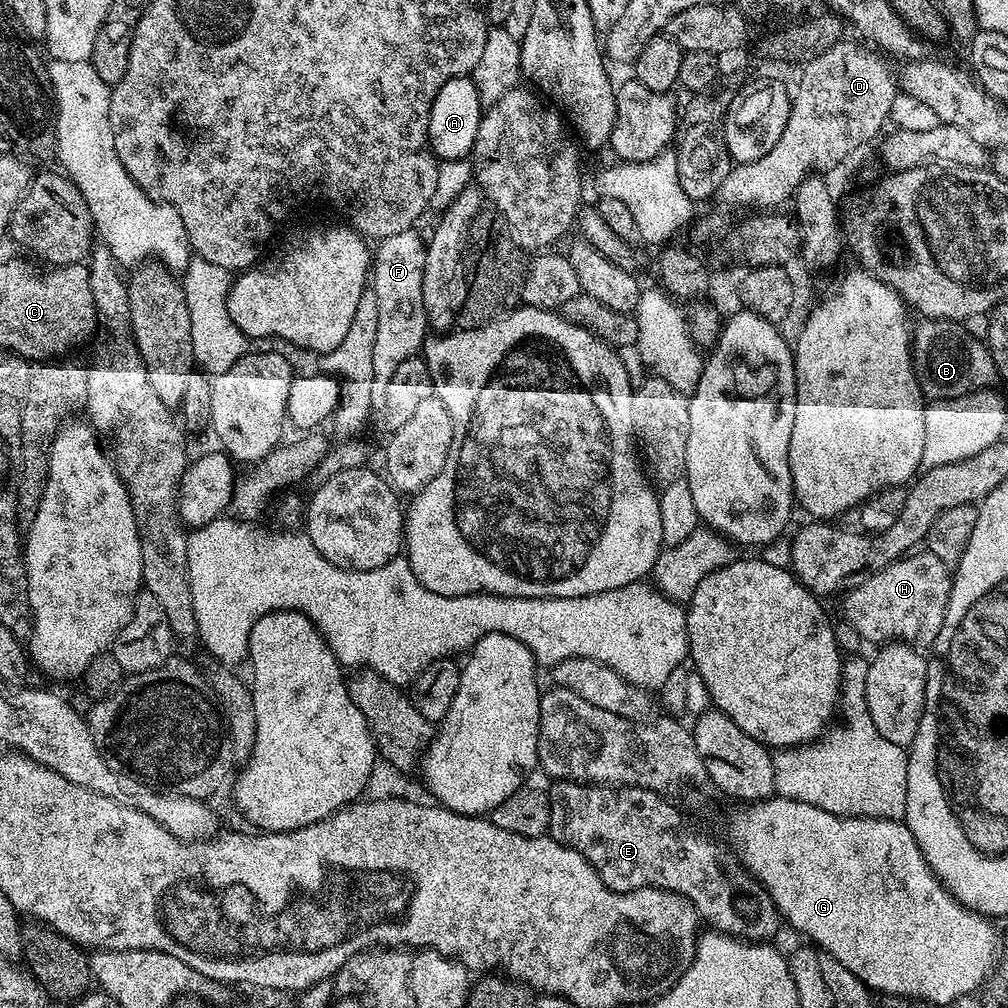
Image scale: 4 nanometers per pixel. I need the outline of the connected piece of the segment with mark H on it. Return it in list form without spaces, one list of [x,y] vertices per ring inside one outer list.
[[[913,551],[882,571],[875,572],[864,584],[851,589],[843,597],[844,616],[862,639],[869,640],[875,646],[889,642],[931,646],[936,643],[946,618],[952,593],[952,577],[950,569],[938,562],[932,552]]]

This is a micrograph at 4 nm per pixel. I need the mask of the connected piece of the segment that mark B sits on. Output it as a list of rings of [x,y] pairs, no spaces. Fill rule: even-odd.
[[[923,319],[919,327],[913,329],[912,357],[919,386],[923,390],[925,399],[932,402],[954,400],[958,397],[968,396],[972,392],[987,389],[993,381],[996,382],[998,373],[992,352],[987,343],[980,337],[976,338],[963,323],[950,320]]]

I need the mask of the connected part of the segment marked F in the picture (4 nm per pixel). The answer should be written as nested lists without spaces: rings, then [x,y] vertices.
[[[412,229],[392,234],[389,238],[380,240],[373,251],[370,290],[378,303],[373,365],[375,383],[380,386],[390,380],[391,375],[398,370],[399,363],[421,351],[428,334],[428,320],[422,302],[422,274],[425,272],[427,245],[423,235],[418,233],[417,229]]]

